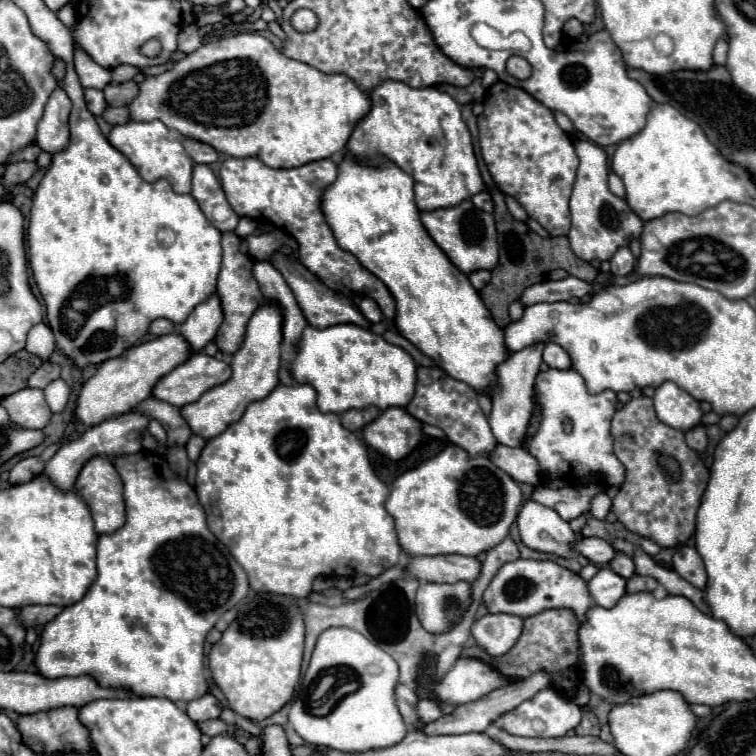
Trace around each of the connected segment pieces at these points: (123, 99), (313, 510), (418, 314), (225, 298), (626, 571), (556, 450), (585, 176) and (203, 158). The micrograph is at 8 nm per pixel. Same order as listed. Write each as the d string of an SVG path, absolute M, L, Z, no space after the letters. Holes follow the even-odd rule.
M125 82L125 84L119 84L119 86L113 86L109 84L103 94L105 94L105 102L109 106L125 106L127 102L131 102L131 98L135 98L135 82Z
M279 384L267 398L251 402L247 406L245 414L241 416L241 420L227 426L227 430L223 434L219 434L217 438L211 438L205 444L205 448L197 460L195 492L197 492L201 506L207 510L207 524L209 524L211 532L215 534L215 538L219 542L223 542L229 548L229 552L235 556L235 560L243 566L243 570L249 576L249 584L255 592L289 594L289 596L297 596L297 598L307 598L307 594L311 592L311 584L317 576L327 574L331 578L335 578L335 576L351 576L351 578L353 576L371 576L371 578L375 578L381 572L385 572L387 568L395 566L401 556L401 546L397 542L397 532L395 532L395 520L385 510L385 502L389 498L389 488L375 476L369 456L367 456L367 448L361 444L361 440L355 434L351 434L349 430L343 430L339 416L319 412L319 408L315 406L315 390L311 390L311 386L303 386L303 384L281 386Z
M347 156L339 164L337 180L323 194L323 214L327 224L331 226L337 244L351 252L371 274L375 274L393 294L397 304L395 326L417 350L429 356L437 368L447 372L455 380L463 380L477 394L493 394L497 390L497 366L503 364L509 356L505 348L505 332L495 324L491 312L483 304L479 292L471 286L469 278L459 272L451 260L435 246L433 238L427 234L421 224L421 214L415 204L413 194L413 178L403 172L393 162L385 160L379 168L369 168L357 164L351 156Z
M224 233L222 234L222 264L217 282L217 296L223 308L223 324L217 330L215 344L223 354L235 354L239 350L249 318L255 314L257 308L265 304L265 298L253 276L253 260L239 250L239 243L241 243L240 237L224 237Z
M617 552L617 558L611 560L609 566L611 566L613 572L617 572L619 576L623 576L625 580L629 580L631 576L635 576L635 564L633 564L633 560L629 556L621 554L621 552Z
M573 368L539 372L535 380L535 392L541 404L541 426L529 440L529 452L539 460L545 474L545 484L553 488L569 486L569 482L565 482L565 476L569 476L571 472L575 478L601 474L609 486L621 488L625 480L625 466L613 452L611 436L611 418L617 410L617 394L613 390L591 394L585 386L583 376ZM567 418L573 422L571 434L563 432L563 422Z
M575 140L575 152L579 156L577 180L571 194L571 230L569 242L573 252L581 260L609 260L619 248L629 246L633 238L643 232L643 220L627 206L623 198L617 198L607 188L607 154L591 140Z
M183 138L183 146L185 146L187 154L191 154L193 162L197 162L197 164L207 164L207 166L209 166L209 164L217 162L217 158L219 158L217 150L215 150L213 146L207 146L207 144L203 144L203 142L197 142L197 140Z

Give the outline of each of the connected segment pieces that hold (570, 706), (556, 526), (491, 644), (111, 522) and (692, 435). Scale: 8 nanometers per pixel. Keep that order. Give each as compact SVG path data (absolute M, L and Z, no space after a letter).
M553 688L541 690L533 698L521 702L521 706L501 714L497 720L493 720L493 726L513 734L513 736L541 736L541 738L557 738L565 736L569 730L573 730L581 722L581 708L573 704L571 700L563 698Z
M527 500L521 508L521 514L517 516L517 526L521 542L527 548L557 554L561 558L573 556L571 544L577 540L577 536L569 528L569 522L559 518L555 510Z
M487 614L471 626L471 634L491 656L503 656L517 642L523 622L525 618L513 614Z
M95 456L91 458L83 470L77 476L75 484L77 494L89 504L93 520L95 520L95 532L97 534L111 534L119 530L125 524L125 498L123 498L123 482L121 476L117 474L115 466L111 464L109 458L105 456Z
M697 426L697 428L693 428L693 430L689 430L687 434L685 434L685 438L687 438L687 444L695 450L695 452L705 452L707 450L707 434L705 434L705 428L703 426Z

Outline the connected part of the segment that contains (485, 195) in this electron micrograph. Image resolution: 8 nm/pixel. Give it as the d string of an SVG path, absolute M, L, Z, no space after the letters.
M479 192L471 198L471 202L479 208L479 210L485 210L485 212L493 212L493 202L491 202L491 196L489 192Z

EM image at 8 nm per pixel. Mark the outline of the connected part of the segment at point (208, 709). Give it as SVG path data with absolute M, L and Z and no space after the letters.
M205 694L197 700L191 700L185 706L185 712L189 714L189 718L193 722L205 722L205 720L211 720L211 718L219 718L221 708L223 708L221 702L213 694Z

